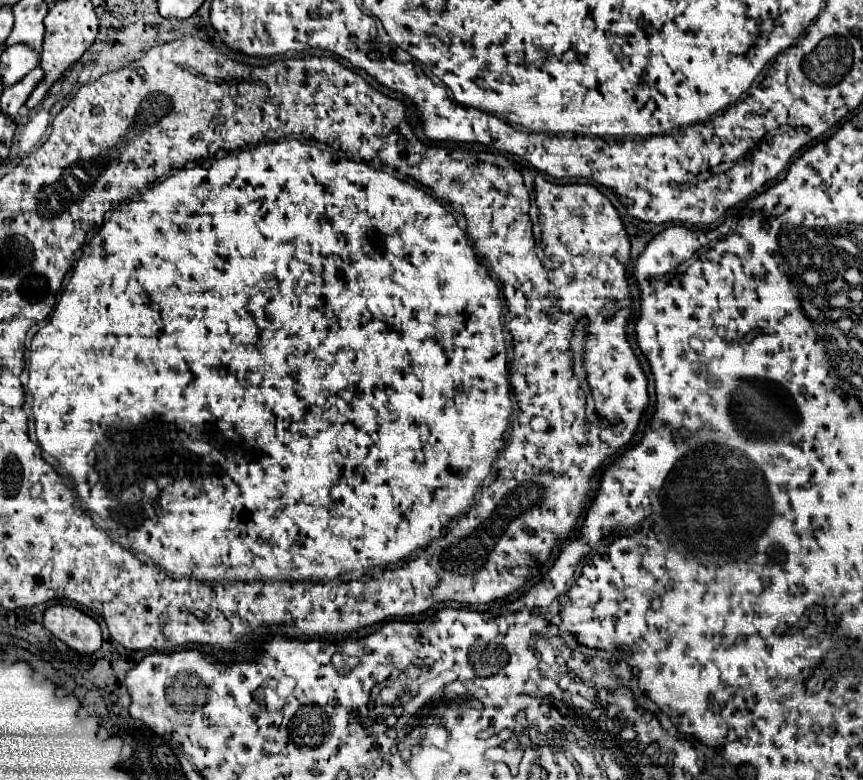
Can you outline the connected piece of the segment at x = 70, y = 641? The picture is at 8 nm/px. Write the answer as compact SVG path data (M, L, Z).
M52 605L44 611L44 627L78 653L94 653L102 645L100 625L86 613L68 605Z

